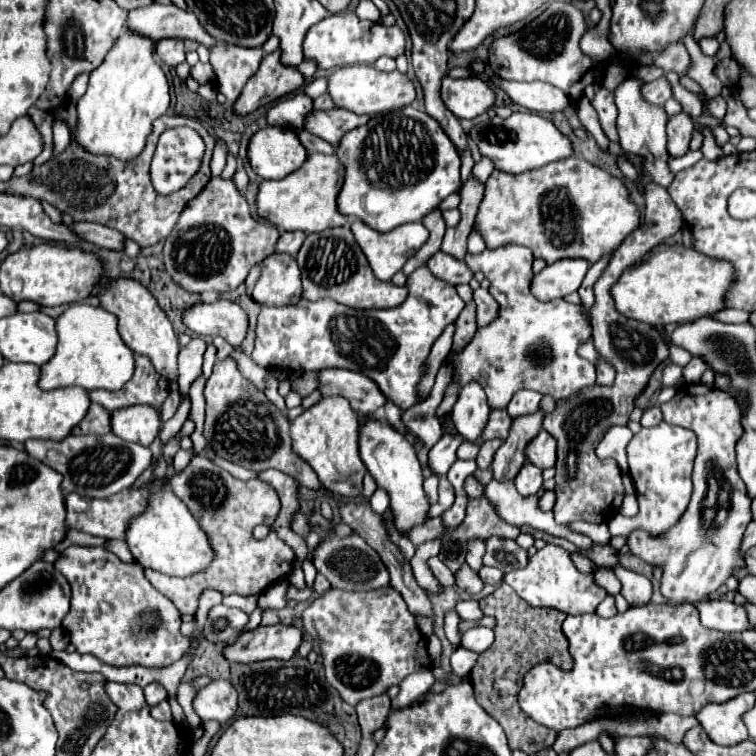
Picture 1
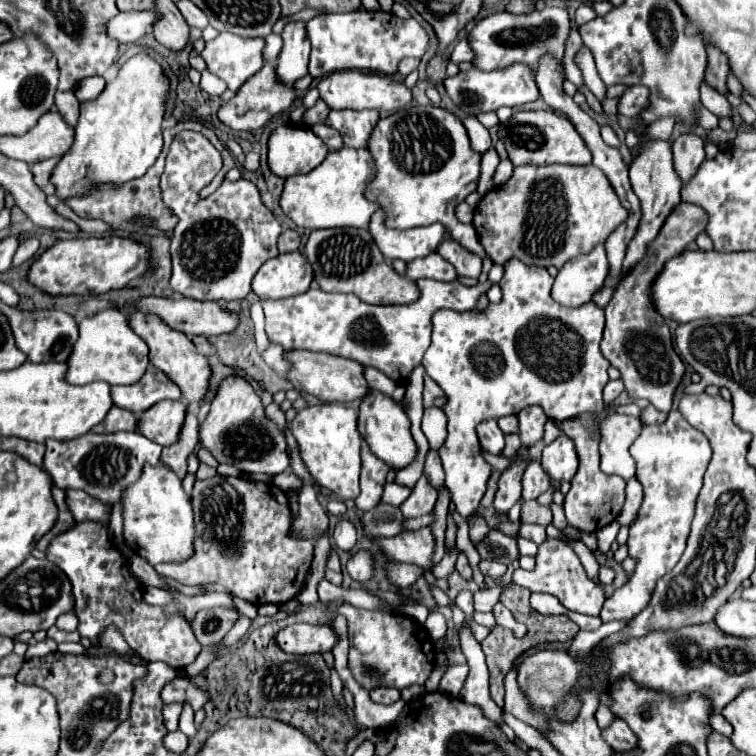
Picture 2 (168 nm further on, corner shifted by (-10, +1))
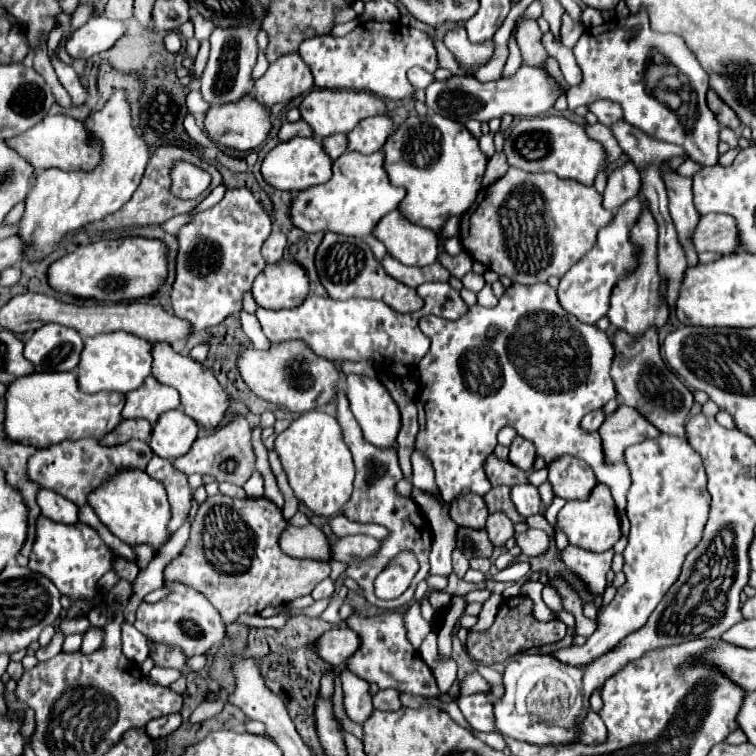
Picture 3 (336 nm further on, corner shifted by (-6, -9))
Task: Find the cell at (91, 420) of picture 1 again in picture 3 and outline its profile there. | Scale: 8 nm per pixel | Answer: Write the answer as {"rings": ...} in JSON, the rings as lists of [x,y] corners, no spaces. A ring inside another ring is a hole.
{"rings":[[[120,420],[120,424],[108,432],[108,436],[104,436],[100,440],[100,444],[104,446],[116,446],[116,444],[124,444],[132,438],[138,438],[138,440],[148,440],[150,438],[150,430],[152,426],[148,424],[148,420]]]}

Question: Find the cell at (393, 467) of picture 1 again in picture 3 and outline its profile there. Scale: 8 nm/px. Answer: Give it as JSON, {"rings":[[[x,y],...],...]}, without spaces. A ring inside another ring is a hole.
{"rings":[[[346,376],[346,390],[350,400],[350,410],[362,428],[364,440],[376,444],[376,448],[394,448],[398,432],[402,428],[402,418],[388,390],[378,380],[370,380],[362,376]]]}

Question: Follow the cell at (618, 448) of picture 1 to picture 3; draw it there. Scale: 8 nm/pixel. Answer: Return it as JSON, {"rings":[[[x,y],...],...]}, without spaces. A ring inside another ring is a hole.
{"rings":[[[512,284],[494,308],[474,304],[460,320],[424,316],[420,318],[420,330],[432,340],[432,346],[418,364],[420,390],[416,406],[420,414],[420,432],[416,436],[416,448],[424,450],[432,460],[436,486],[446,504],[452,504],[452,500],[462,494],[484,496],[492,488],[484,474],[484,460],[496,446],[498,430],[502,426],[512,426],[520,436],[536,444],[536,454],[542,456],[546,464],[564,454],[588,462],[594,468],[598,482],[612,490],[618,512],[624,512],[626,492],[632,484],[626,460],[608,462],[600,434],[586,432],[580,426],[588,412],[598,410],[604,402],[616,398],[614,382],[610,378],[614,348],[606,332],[564,312],[558,304],[556,290],[548,284]]]}

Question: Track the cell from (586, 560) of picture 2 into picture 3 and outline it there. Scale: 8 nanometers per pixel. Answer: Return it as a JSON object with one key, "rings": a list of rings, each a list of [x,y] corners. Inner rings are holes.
{"rings":[[[537,514],[526,519],[526,523],[530,528],[537,528],[544,530],[548,536],[554,536],[555,530],[549,525],[544,516]]]}

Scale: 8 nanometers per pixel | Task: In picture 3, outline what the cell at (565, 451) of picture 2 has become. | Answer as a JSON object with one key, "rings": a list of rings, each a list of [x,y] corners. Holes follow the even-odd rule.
{"rings":[[[560,456],[560,460],[548,464],[548,482],[552,484],[552,490],[556,496],[560,496],[564,500],[582,500],[594,488],[596,476],[594,476],[592,468],[588,464],[584,464],[584,460],[576,460],[574,456]]]}

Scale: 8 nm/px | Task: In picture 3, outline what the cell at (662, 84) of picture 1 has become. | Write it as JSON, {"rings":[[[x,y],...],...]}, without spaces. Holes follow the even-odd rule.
{"rings":[[[612,100],[592,102],[588,108],[590,108],[590,112],[594,112],[598,116],[598,122],[602,122],[604,126],[612,126],[612,124],[616,124],[616,120],[622,120],[622,116],[624,116],[620,104],[612,102]]]}

